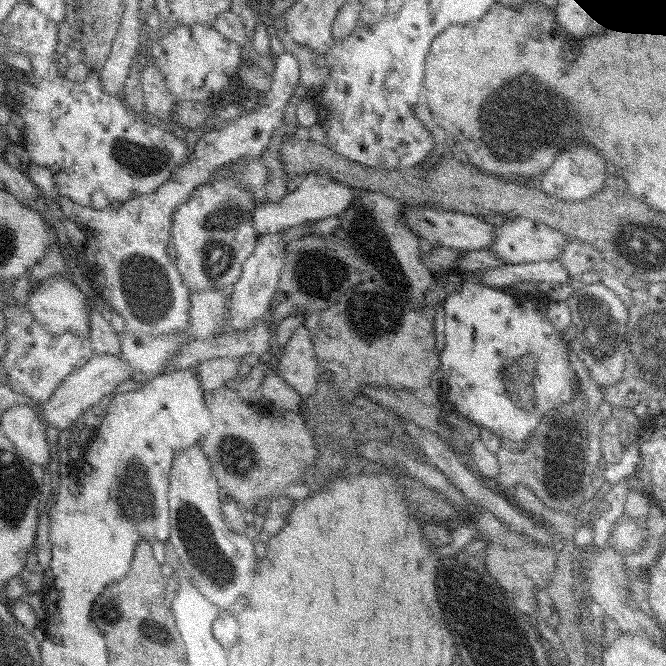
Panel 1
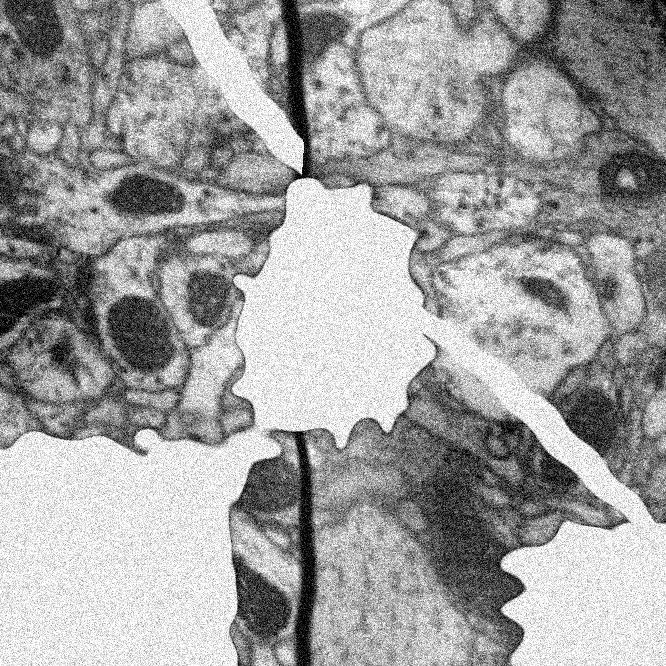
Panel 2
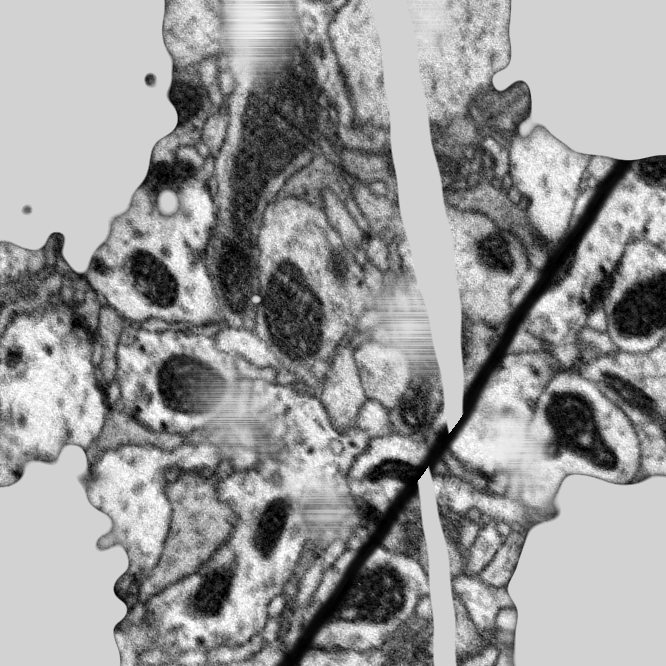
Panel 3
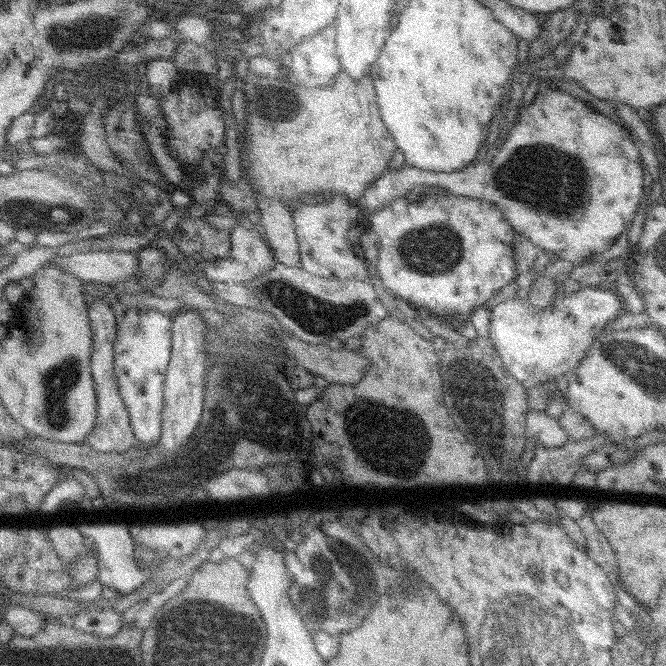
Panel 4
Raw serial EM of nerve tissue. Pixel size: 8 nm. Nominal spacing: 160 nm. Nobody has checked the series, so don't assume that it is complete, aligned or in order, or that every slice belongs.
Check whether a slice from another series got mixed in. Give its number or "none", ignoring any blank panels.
none

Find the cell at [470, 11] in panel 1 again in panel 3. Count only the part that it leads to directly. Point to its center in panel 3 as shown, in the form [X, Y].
[225, 601]

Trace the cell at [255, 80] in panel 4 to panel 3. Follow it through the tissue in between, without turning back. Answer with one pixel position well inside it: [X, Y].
[198, 519]

